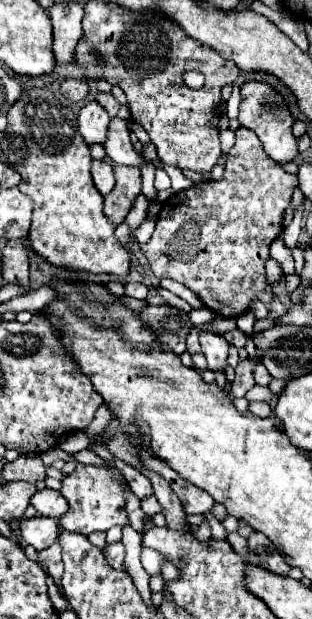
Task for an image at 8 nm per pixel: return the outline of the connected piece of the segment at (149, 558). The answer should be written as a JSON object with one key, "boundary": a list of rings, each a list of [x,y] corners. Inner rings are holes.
{"boundary":[[[142,547],[142,555],[140,557],[142,557],[142,565],[144,565],[144,569],[146,569],[148,575],[158,575],[160,573],[160,563],[166,561],[164,555],[160,555],[158,551],[144,549],[144,547]]]}

